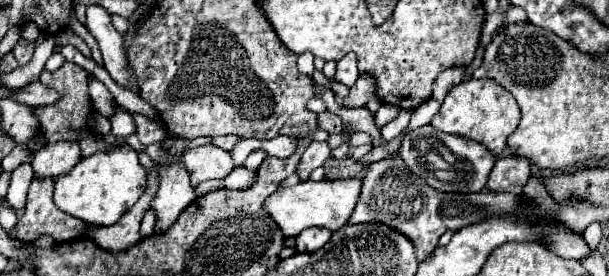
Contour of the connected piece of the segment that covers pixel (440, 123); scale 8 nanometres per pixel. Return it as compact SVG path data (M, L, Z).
M467 79L459 85L455 85L445 101L441 103L439 113L433 117L431 125L443 133L453 133L465 139L473 139L483 143L495 157L501 157L509 135L519 125L519 105L515 97L505 91L499 83L493 79Z

